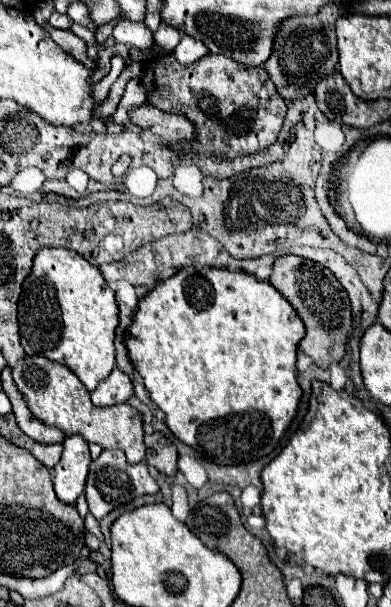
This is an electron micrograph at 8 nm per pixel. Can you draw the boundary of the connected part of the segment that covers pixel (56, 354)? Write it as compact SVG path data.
M43 248L33 260L33 270L23 284L19 300L19 326L21 344L27 354L41 354L53 362L65 364L77 374L87 390L95 390L97 384L111 374L115 368L115 328L119 326L119 306L115 292L107 286L99 268L89 264L75 250L65 248Z

